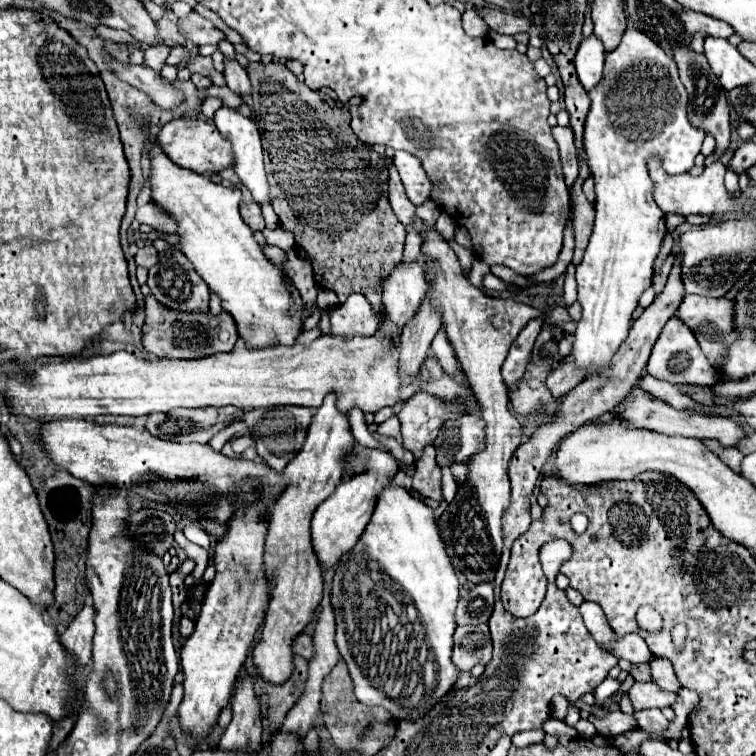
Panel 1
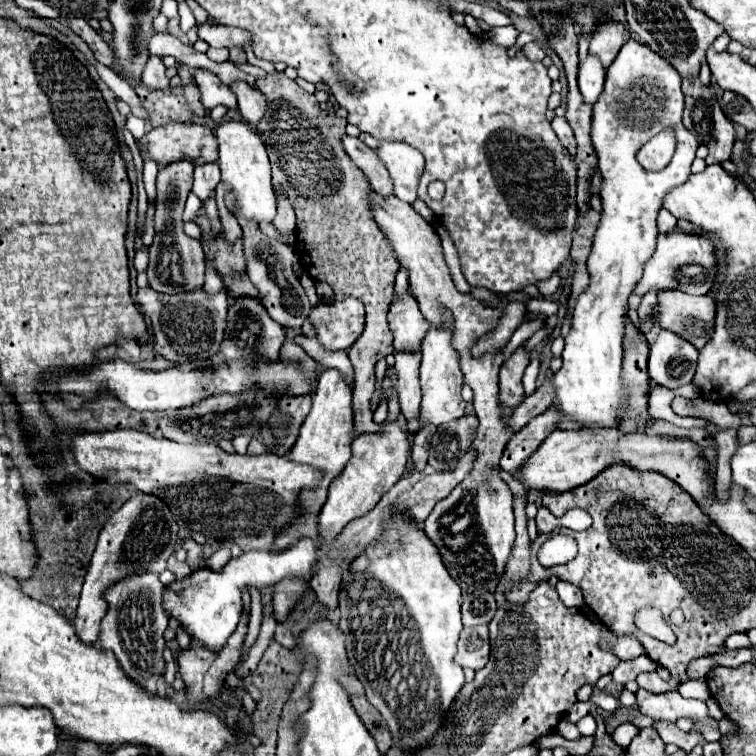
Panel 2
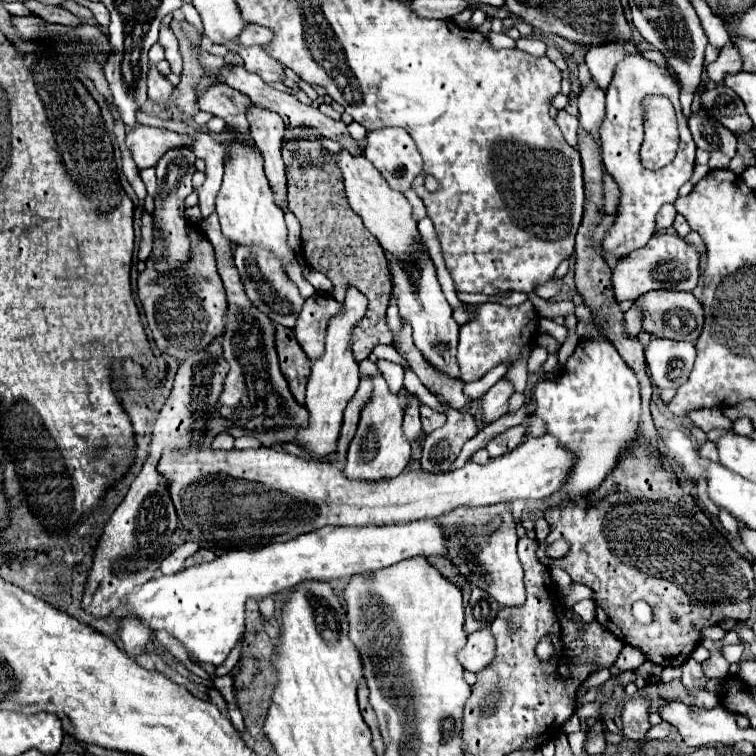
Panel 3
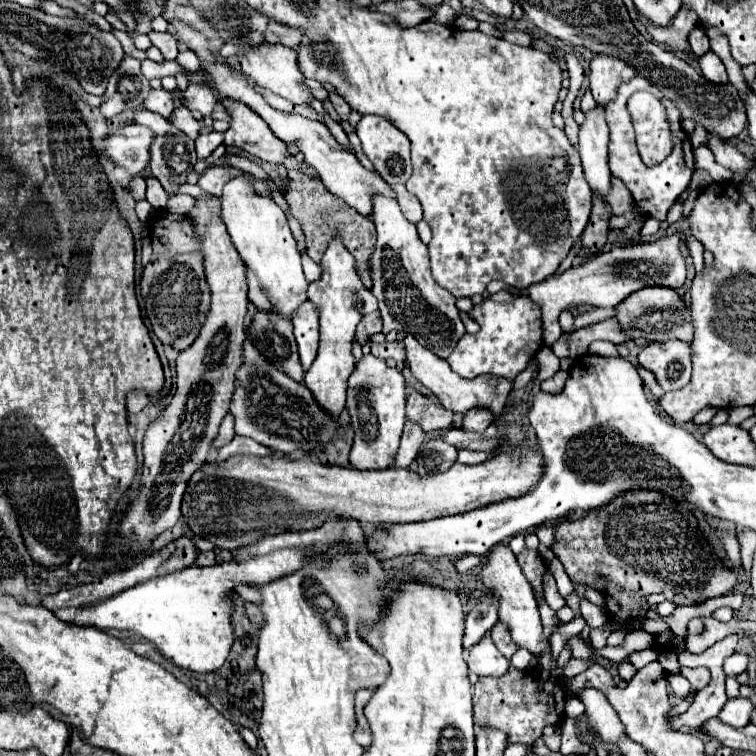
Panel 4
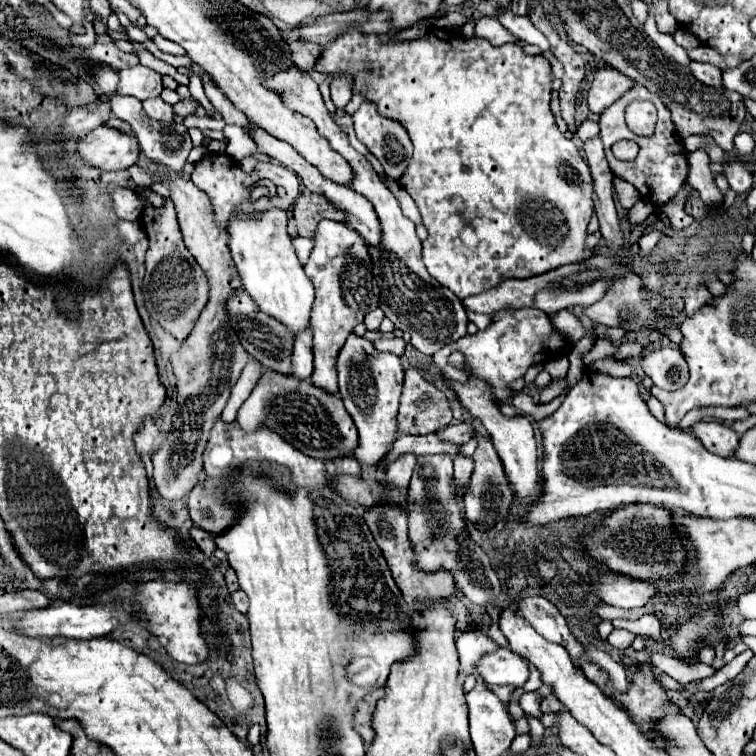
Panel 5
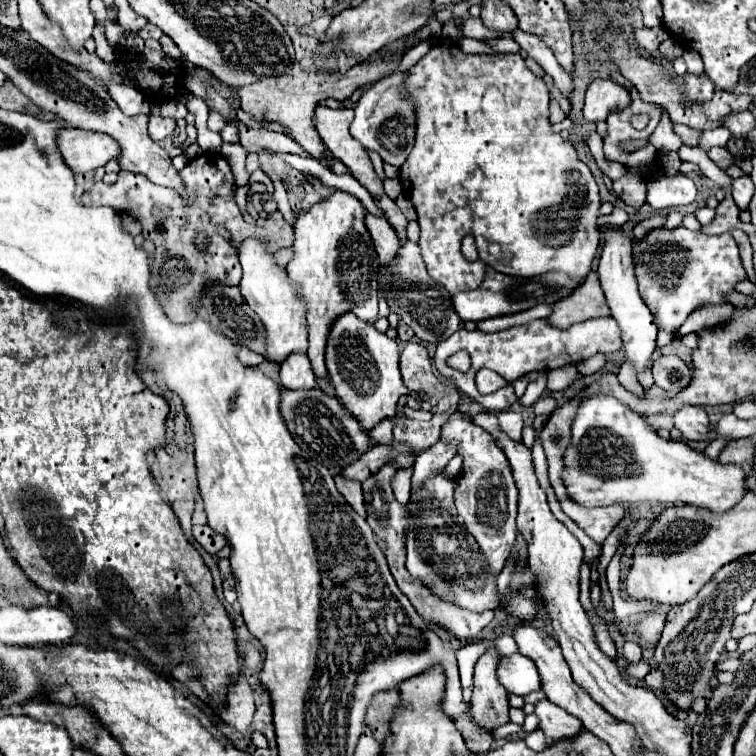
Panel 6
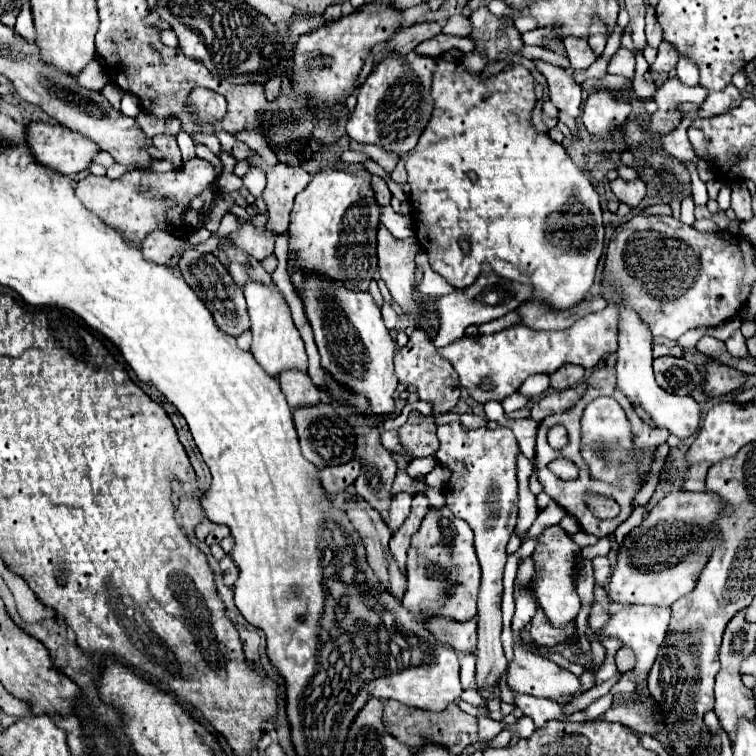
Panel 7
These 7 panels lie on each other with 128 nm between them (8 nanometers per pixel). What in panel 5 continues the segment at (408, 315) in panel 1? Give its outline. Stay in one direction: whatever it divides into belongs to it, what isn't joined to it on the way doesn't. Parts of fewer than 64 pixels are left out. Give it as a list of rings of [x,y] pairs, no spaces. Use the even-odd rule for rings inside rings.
[[[432,360],[426,362],[426,370],[432,374],[432,376],[442,376],[442,378],[448,383],[448,386],[455,392],[461,405],[470,410],[470,414],[474,418],[478,418],[488,434],[492,436],[494,440],[494,448],[504,464],[504,470],[514,486],[514,492],[516,492],[516,498],[524,504],[524,506],[530,506],[534,504],[534,500],[538,498],[538,484],[540,484],[540,474],[538,474],[538,454],[536,454],[536,442],[534,442],[534,432],[532,432],[532,424],[528,422],[528,418],[524,416],[516,416],[516,418],[506,418],[492,394],[492,388],[486,384],[483,380],[471,376],[468,382],[460,384],[459,382],[452,382],[448,380],[444,374],[432,364]]]

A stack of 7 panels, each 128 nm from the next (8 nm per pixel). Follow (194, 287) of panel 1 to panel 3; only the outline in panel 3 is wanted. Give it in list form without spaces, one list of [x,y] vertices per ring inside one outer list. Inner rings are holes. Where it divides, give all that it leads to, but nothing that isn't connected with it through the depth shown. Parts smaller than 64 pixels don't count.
[[[170,148],[156,164],[158,176],[158,194],[154,198],[154,250],[152,258],[156,260],[156,270],[168,274],[176,270],[184,260],[188,260],[188,236],[186,236],[186,218],[184,218],[184,198],[194,190],[192,188],[192,174],[196,156],[190,148]]]

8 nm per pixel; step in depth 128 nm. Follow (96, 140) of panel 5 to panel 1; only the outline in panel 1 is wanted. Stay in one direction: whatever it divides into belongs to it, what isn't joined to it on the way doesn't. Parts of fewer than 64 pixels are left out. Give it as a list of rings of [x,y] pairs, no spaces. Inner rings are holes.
[[[176,118],[164,124],[156,136],[158,146],[162,152],[178,166],[200,172],[200,174],[212,174],[228,168],[232,164],[232,150],[228,148],[228,140],[216,132],[214,124],[208,124],[204,120],[188,120],[188,118]]]

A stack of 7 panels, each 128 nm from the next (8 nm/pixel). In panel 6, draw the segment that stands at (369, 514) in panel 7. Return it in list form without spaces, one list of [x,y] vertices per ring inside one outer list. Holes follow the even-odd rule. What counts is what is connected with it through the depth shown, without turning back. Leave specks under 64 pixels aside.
[[[340,474],[336,476],[336,488],[338,492],[346,498],[346,502],[362,516],[366,518],[366,506],[364,506],[364,498],[362,498],[362,486],[354,480],[344,480]]]

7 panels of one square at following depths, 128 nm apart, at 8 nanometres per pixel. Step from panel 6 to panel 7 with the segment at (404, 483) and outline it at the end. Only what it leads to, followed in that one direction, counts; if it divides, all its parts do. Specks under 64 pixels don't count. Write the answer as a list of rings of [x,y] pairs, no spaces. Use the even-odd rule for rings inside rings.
[[[400,492],[392,498],[392,506],[390,506],[390,512],[388,512],[388,518],[386,518],[386,524],[392,532],[396,532],[404,524],[404,520],[408,518],[410,504],[412,504],[412,496],[406,494],[406,492]]]

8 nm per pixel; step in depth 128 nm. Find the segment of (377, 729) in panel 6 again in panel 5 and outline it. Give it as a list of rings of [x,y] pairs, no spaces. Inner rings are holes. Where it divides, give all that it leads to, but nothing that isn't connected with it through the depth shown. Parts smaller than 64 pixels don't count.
[[[376,688],[376,690],[372,690],[368,696],[364,696],[364,700],[362,700],[362,702],[356,706],[356,710],[354,710],[356,730],[360,732],[360,736],[362,736],[366,742],[372,742],[372,740],[374,740],[372,714],[374,714],[376,702],[380,700],[380,696],[384,698],[384,694],[386,694],[386,688]]]

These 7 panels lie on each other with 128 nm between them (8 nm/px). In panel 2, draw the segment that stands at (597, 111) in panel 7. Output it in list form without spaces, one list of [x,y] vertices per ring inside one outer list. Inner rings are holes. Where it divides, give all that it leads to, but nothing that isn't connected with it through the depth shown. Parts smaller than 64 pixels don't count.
[[[618,22],[604,24],[604,28],[600,28],[600,32],[596,32],[596,36],[592,36],[590,40],[590,54],[596,56],[604,68],[608,68],[608,64],[612,64],[612,60],[628,40],[630,32],[624,26],[620,26]]]

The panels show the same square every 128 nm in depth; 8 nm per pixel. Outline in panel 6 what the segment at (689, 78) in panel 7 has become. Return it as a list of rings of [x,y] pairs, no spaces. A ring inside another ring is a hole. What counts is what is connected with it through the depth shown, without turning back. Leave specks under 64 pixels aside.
[[[684,50],[682,58],[684,58],[686,66],[688,66],[688,72],[692,72],[692,74],[702,74],[702,72],[704,72],[704,68],[702,68],[702,58],[700,58],[698,52],[694,52],[694,50]]]

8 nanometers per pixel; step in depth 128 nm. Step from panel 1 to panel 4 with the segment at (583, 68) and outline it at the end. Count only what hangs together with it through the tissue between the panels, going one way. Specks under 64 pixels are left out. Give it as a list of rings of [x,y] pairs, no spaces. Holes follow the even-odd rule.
[[[596,106],[586,114],[586,120],[580,128],[578,152],[582,156],[582,166],[586,180],[596,196],[602,200],[610,192],[610,168],[608,168],[608,126],[604,120],[604,108]]]

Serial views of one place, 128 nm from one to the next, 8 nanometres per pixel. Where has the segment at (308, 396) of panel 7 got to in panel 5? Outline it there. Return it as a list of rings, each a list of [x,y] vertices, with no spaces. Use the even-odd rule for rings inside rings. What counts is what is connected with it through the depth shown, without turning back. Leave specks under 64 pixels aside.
[[[304,332],[304,336],[294,340],[290,376],[298,380],[310,380],[312,376],[312,334],[310,332]]]

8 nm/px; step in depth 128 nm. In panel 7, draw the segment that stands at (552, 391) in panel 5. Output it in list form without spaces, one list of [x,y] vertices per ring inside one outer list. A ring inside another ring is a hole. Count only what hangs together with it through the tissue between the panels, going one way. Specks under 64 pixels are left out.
[[[586,383],[579,384],[575,389],[570,388],[562,390],[562,392],[552,392],[552,394],[546,394],[544,398],[540,398],[534,406],[532,406],[532,418],[536,422],[542,422],[544,418],[556,414],[556,412],[566,412],[570,410],[574,404],[576,404],[583,392],[586,391]],[[577,392],[577,393],[574,393]]]

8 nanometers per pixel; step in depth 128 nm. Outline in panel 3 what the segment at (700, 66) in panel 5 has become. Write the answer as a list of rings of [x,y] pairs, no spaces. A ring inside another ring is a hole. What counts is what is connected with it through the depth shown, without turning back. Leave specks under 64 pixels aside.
[[[734,44],[724,46],[724,48],[720,50],[718,58],[716,58],[712,64],[706,66],[708,78],[710,78],[712,82],[718,82],[718,84],[724,82],[726,76],[736,74],[736,72],[740,72],[740,70],[742,70],[742,68],[740,68],[740,54],[736,52],[736,46],[734,46]]]

